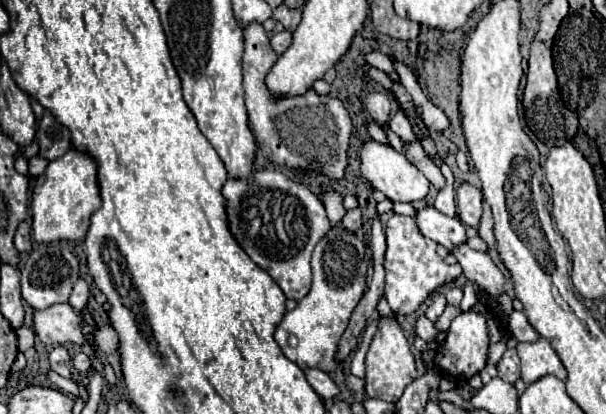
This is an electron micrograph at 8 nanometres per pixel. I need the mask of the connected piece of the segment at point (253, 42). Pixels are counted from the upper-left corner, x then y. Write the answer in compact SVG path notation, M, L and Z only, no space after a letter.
M249 24L245 30L243 56L243 84L245 106L253 126L253 134L265 158L281 168L297 168L303 172L317 172L329 180L341 180L349 166L347 150L353 130L351 116L341 98L319 96L315 90L301 96L275 94L265 86L265 76L277 62L277 52L269 44L269 36L261 24Z

